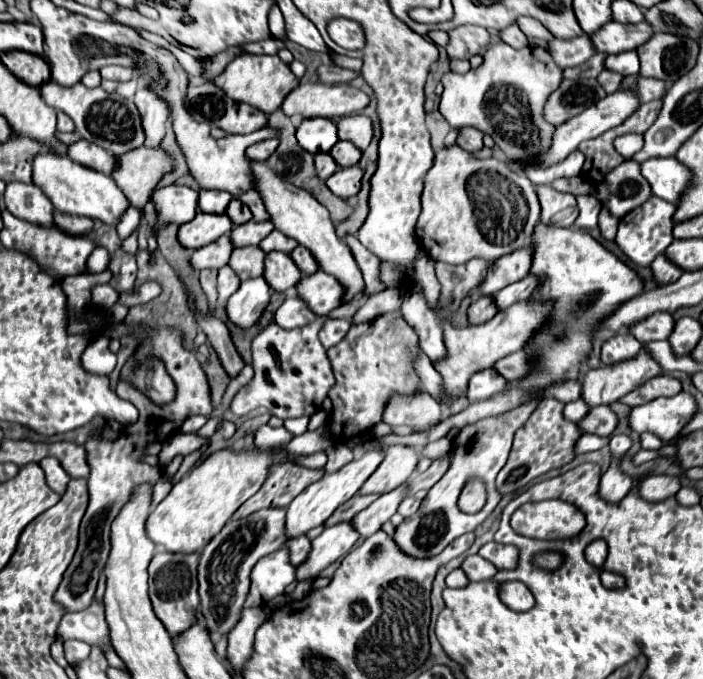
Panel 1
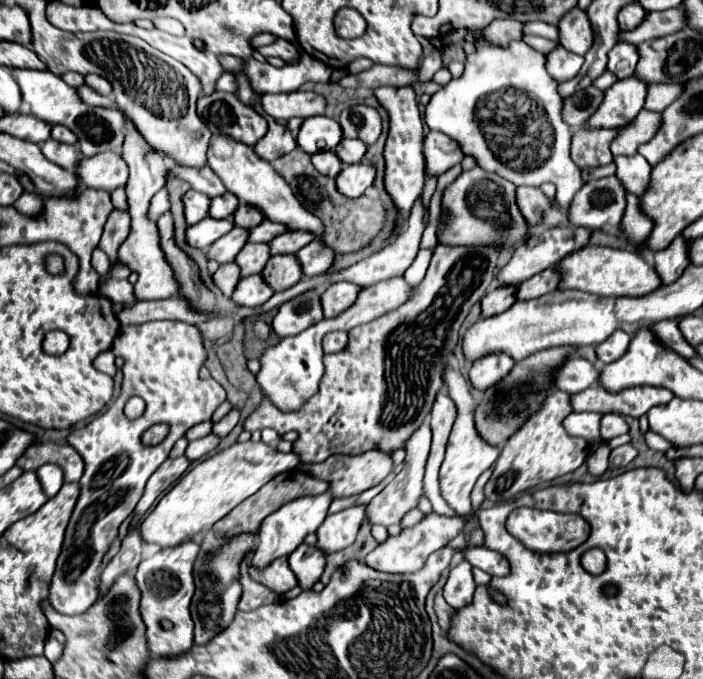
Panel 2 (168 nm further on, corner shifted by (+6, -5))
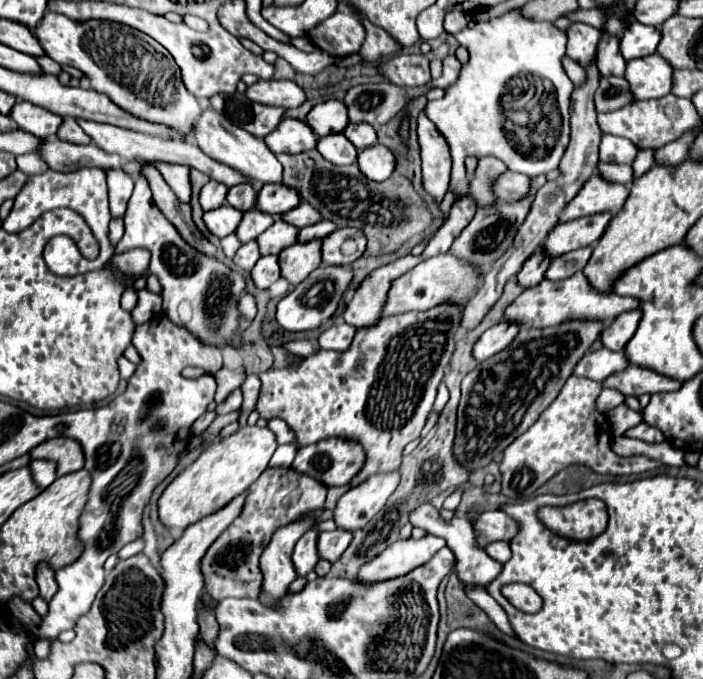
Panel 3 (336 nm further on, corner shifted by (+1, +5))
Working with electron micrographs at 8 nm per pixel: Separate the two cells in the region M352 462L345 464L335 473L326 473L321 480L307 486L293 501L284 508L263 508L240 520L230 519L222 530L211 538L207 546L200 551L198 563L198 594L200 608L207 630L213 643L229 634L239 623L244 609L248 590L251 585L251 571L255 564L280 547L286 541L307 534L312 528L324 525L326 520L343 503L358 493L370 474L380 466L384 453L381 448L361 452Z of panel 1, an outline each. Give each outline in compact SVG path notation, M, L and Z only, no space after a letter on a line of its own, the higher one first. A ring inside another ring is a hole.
M381 448L361 452L359 455L361 455L361 460L359 460L358 456L352 462L339 468L337 472L324 474L321 480L307 486L305 490L302 490L301 494L293 498L293 501L286 507L285 513L284 536L286 541L303 536L312 528L324 525L326 520L331 517L331 514L339 509L339 506L342 506L343 503L358 493L369 475L373 474L377 467L380 466L380 462L383 461L384 457Z
M263 508L240 520L230 519L222 530L211 538L207 546L200 551L198 563L198 594L200 608L207 630L213 643L229 634L239 623L240 614L244 609L248 590L251 585L251 571L255 564L280 547L285 546L284 508Z

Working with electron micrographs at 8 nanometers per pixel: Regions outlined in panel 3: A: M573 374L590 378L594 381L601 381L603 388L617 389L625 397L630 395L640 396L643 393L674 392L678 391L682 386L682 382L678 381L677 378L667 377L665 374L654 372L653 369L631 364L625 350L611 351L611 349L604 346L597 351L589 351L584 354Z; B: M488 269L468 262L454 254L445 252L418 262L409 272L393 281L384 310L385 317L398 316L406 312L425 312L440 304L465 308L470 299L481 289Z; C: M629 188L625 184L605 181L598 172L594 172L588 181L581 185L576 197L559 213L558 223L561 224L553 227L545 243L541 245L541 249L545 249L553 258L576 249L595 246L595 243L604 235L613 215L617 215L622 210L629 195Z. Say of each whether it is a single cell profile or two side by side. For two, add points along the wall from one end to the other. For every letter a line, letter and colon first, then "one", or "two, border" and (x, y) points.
A: two, border (631, 364), (625, 369), (608, 376), (602, 382)
B: one
C: two, border (613, 214), (608, 211), (598, 212), (561, 223)

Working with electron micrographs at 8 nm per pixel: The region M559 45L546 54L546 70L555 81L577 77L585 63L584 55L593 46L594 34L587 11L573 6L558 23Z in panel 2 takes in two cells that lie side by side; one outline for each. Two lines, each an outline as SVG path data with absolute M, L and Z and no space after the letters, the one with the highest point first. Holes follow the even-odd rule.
M573 6L558 23L559 43L566 51L576 55L586 55L593 46L594 34L587 11Z
M560 44L546 54L546 70L558 83L577 77L583 63L585 63L584 56L566 51Z

